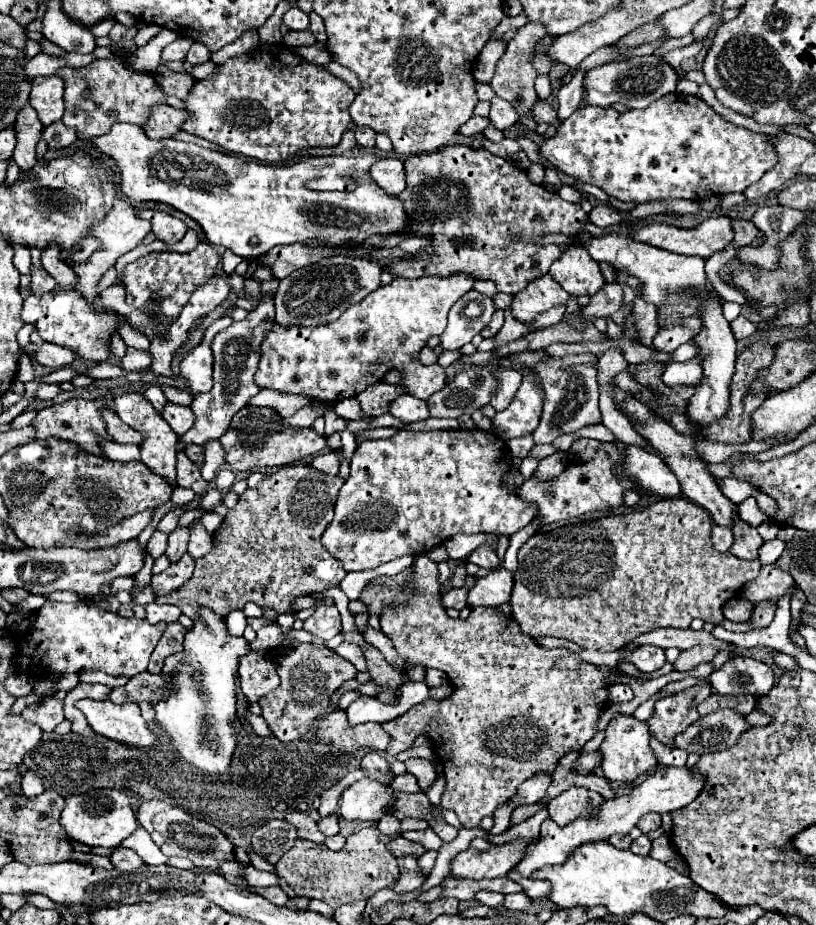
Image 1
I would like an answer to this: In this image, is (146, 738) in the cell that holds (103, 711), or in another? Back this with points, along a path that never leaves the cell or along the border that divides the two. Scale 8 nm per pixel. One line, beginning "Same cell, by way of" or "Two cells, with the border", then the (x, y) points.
Same cell, by way of (138, 725)

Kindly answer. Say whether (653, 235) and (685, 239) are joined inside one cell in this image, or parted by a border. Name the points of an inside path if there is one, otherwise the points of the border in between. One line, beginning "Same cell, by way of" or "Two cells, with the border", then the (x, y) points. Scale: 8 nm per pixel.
Same cell, by way of (670, 231)

